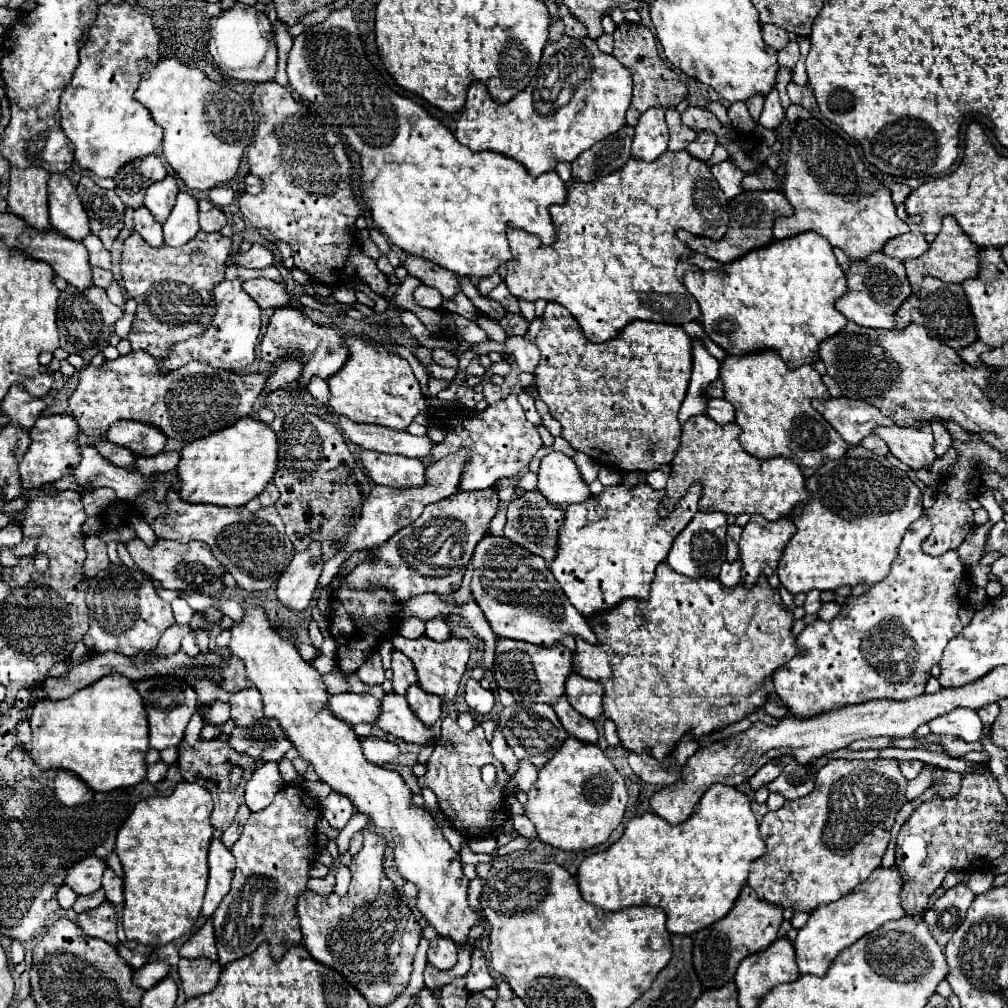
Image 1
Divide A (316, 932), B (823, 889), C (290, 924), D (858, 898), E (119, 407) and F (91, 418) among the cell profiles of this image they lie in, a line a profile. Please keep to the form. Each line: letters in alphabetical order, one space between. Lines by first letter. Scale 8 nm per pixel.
A
B
C
D
E F

